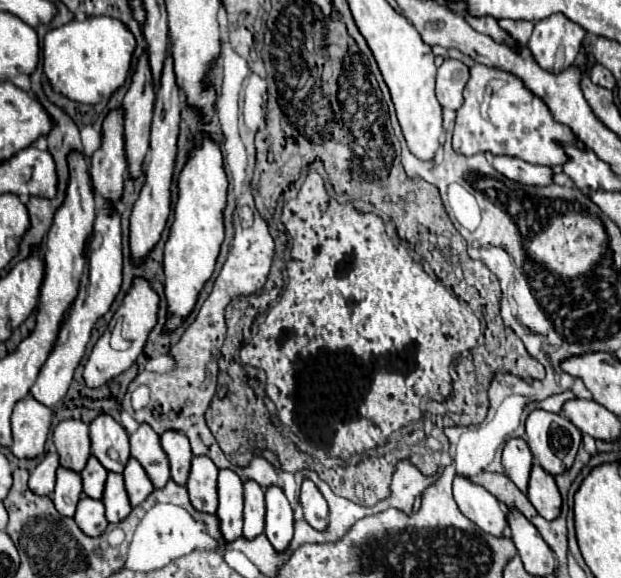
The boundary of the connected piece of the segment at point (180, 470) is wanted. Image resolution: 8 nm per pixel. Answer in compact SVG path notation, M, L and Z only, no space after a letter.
M165 431L161 435L161 445L169 457L171 479L179 485L185 485L191 469L191 459L193 459L189 439L181 435L181 431Z

